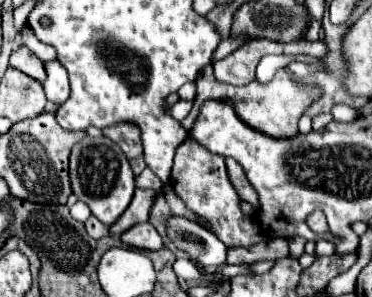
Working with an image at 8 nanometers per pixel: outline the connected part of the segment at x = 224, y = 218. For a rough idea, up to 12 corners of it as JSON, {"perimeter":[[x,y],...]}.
{"perimeter":[[191,136],[171,186],[225,246],[265,236],[229,182],[225,158]]}

